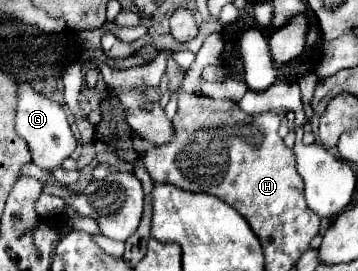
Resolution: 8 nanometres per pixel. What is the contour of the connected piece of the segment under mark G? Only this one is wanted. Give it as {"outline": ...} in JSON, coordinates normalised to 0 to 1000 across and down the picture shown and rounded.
{"outline":[[[50,303],[50,369],[45,369],[45,494],[73,517],[84,561],[89,561],[89,598],[101,598],[112,620],[151,627],[173,613],[179,583],[190,583],[207,546],[212,546],[212,509],[196,480],[196,458],[184,443],[184,413],[162,376],[145,376],[106,347],[84,303]]]}

